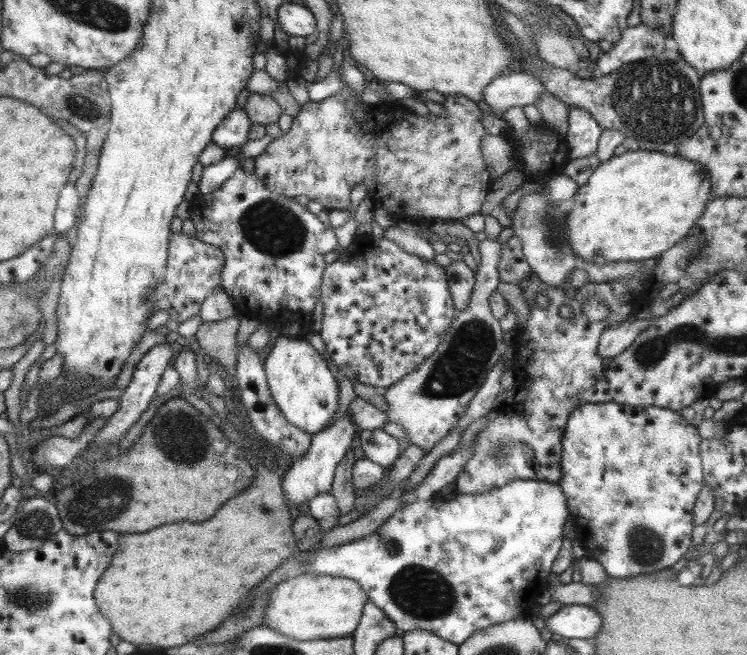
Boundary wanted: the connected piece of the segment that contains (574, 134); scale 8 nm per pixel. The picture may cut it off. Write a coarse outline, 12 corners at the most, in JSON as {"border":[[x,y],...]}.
{"border":[[567,107],[569,159],[593,154],[602,128],[588,112]]}

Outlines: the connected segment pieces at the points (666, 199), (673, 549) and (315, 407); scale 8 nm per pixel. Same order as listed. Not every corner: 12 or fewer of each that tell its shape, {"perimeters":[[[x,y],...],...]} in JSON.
{"perimeters":[[[634,151],[577,188],[581,261],[646,262],[710,202],[701,164]],[[578,405],[562,478],[585,557],[675,564],[704,486],[675,410]],[[281,332],[264,360],[286,421],[313,434],[337,384],[306,337]]]}

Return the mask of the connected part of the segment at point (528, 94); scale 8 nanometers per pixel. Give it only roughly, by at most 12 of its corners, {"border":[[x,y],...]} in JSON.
{"border":[[513,70],[491,79],[483,102],[503,114],[534,104],[545,91],[538,78]]}

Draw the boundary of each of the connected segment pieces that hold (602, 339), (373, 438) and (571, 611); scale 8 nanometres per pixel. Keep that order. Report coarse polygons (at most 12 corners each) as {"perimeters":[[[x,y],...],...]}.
{"perimeters":[[[651,320],[619,322],[598,338],[598,355],[613,358]],[[377,429],[357,431],[364,458],[386,470],[402,444]],[[581,604],[561,605],[544,627],[563,638],[591,638],[602,617]]]}

